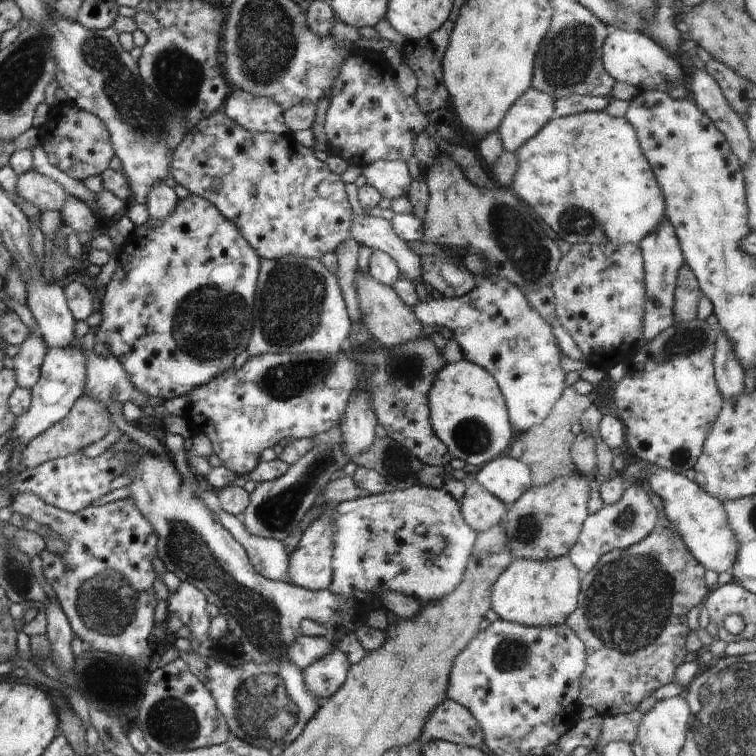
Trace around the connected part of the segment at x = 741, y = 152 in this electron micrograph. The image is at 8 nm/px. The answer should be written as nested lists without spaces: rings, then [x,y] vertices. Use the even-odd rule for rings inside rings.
[[[702,67],[694,72],[690,90],[694,93],[694,100],[699,111],[708,116],[712,124],[724,134],[728,146],[740,161],[740,166],[744,168],[754,156],[752,141],[746,132],[744,121],[726,102],[720,86]]]

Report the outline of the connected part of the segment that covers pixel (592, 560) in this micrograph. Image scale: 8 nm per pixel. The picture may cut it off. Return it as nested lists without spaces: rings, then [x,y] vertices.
[[[635,482],[626,489],[624,496],[610,506],[603,505],[594,514],[589,514],[583,522],[578,542],[568,552],[570,562],[576,566],[580,578],[598,564],[598,560],[611,550],[624,550],[643,538],[657,526],[657,509],[650,501],[644,482]]]

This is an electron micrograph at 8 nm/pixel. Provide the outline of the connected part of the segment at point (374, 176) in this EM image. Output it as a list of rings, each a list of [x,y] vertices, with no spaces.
[[[374,161],[364,166],[361,175],[383,198],[394,200],[409,194],[412,178],[406,162]]]

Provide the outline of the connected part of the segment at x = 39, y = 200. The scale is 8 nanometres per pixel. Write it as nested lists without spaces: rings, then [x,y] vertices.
[[[28,170],[16,178],[16,194],[24,198],[26,202],[34,204],[41,213],[46,210],[61,211],[70,196],[60,184],[52,178],[42,176],[36,170]]]

